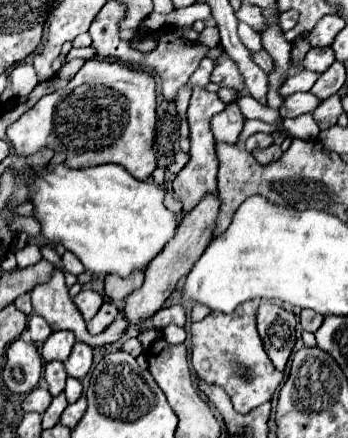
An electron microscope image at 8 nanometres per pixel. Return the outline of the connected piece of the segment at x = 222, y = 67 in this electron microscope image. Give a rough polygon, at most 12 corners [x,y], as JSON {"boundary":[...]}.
{"boundary":[[222,53],[210,81],[242,91],[236,63]]}

